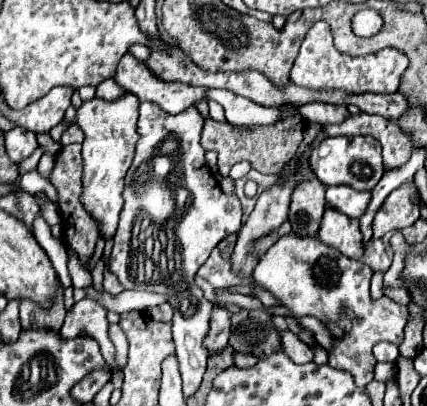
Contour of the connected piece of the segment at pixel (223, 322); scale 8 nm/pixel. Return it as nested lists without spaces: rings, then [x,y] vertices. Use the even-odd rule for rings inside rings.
[[[214,309],[210,317],[210,331],[204,337],[204,349],[208,349],[208,357],[226,349],[228,343],[228,321],[230,313],[226,309]]]

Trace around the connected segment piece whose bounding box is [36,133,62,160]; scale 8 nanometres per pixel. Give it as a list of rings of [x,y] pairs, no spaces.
[[[40,133],[40,135],[36,135],[36,139],[39,143],[39,146],[44,149],[44,153],[51,153],[53,155],[53,159],[56,160],[56,157],[59,153],[58,150],[62,148],[59,142],[55,142],[49,134]]]

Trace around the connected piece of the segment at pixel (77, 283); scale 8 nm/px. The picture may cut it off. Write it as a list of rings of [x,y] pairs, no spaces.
[[[68,253],[68,271],[72,275],[72,283],[74,287],[90,287],[92,285],[92,275],[80,265],[76,253]]]

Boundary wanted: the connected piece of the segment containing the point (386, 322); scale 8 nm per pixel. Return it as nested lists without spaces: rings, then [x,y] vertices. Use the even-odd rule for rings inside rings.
[[[296,233],[282,235],[258,261],[252,273],[254,281],[274,293],[282,305],[296,315],[314,315],[318,319],[332,319],[346,331],[342,341],[334,339],[328,365],[340,371],[348,371],[354,383],[366,387],[374,379],[374,355],[372,347],[378,341],[402,343],[404,327],[410,311],[406,305],[398,305],[392,299],[372,301],[368,287],[372,271],[370,267],[344,257],[336,249],[324,245],[316,237],[300,237]],[[346,307],[346,311],[342,311]]]

